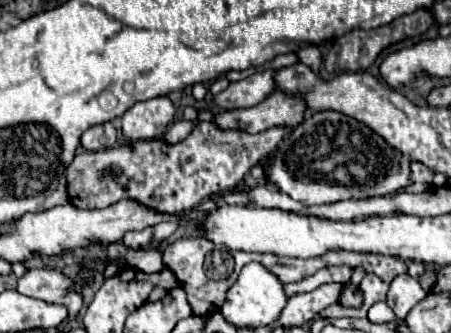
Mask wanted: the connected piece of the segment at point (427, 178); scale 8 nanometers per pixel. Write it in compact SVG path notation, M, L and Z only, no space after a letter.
M411 162L411 178L413 178L413 186L401 192L425 192L433 186L433 172L421 166L421 162Z

